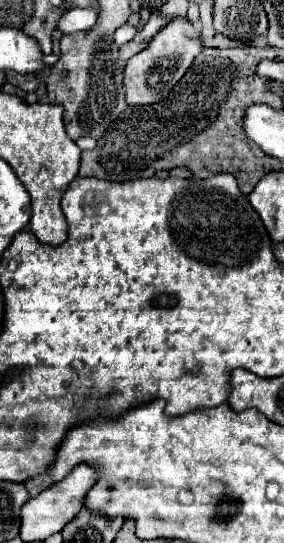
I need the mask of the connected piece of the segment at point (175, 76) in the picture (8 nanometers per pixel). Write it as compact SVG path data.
M173 17L163 29L159 29L159 33L149 41L149 45L143 51L139 51L127 61L123 79L127 103L151 105L167 97L201 51L203 51L203 39L197 35L193 23L187 17Z

